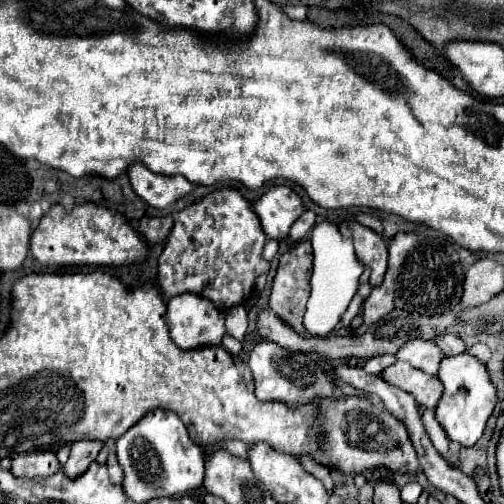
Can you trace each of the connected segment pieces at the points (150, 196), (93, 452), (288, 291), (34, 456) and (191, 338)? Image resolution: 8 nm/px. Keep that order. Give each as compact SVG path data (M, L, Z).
M134 164L134 168L130 168L128 172L128 178L134 192L146 204L158 210L174 204L178 198L194 190L194 184L190 184L190 180L186 180L184 176L158 176L144 164Z
M92 440L92 442L74 442L72 448L70 448L70 458L64 464L66 478L78 478L78 474L86 472L86 468L96 460L102 446L104 444L96 442L96 440Z
M302 240L280 256L280 264L278 264L272 290L270 290L272 312L278 314L278 318L286 322L288 326L292 326L298 334L304 334L302 318L306 312L308 296L310 296L310 276L312 276L312 248L310 248L310 240Z
M36 450L30 454L18 454L12 460L12 472L14 476L24 478L36 478L36 476L52 476L52 472L58 472L62 466L54 452L50 450Z
M180 294L168 302L168 326L170 336L180 348L198 348L198 346L220 346L225 328L225 312L216 312L214 304L198 294Z

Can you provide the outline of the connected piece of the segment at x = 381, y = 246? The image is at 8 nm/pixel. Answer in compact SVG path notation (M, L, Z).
M344 222L342 226L342 234L346 238L354 238L354 246L356 246L356 254L358 258L372 268L372 276L370 276L370 284L372 286L380 286L384 280L384 272L388 266L388 242L384 240L382 234L362 226L362 224L354 224L354 222Z

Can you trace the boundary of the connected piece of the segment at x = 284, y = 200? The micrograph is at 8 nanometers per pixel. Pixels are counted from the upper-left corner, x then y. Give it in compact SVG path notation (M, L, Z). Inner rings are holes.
M272 186L258 202L254 202L254 212L258 214L262 228L268 238L284 240L290 226L304 212L300 196L290 186Z

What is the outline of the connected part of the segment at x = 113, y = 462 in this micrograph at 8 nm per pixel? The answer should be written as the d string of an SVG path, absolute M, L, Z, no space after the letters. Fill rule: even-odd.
M106 442L106 446L110 448L108 462L106 462L106 466L108 466L108 472L110 472L110 480L114 480L116 484L120 484L120 480L122 480L122 468L120 468L120 464L118 464L118 460L116 460L116 450L114 450L114 444Z

